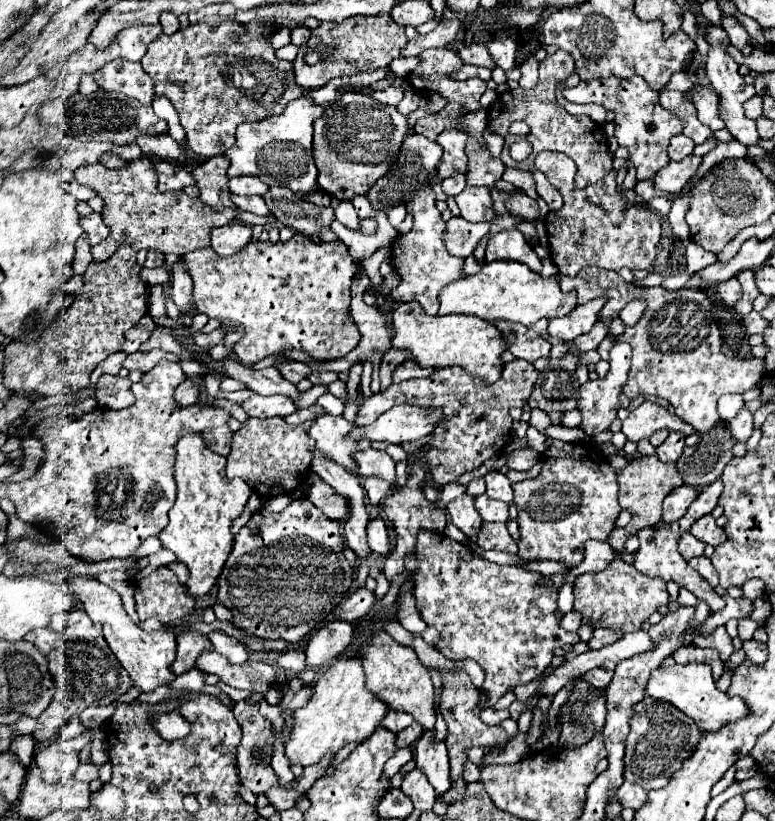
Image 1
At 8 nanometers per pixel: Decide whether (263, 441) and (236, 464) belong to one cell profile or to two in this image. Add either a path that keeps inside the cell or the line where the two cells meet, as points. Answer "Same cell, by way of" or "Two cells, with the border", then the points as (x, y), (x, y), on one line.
Same cell, by way of (247, 459)

